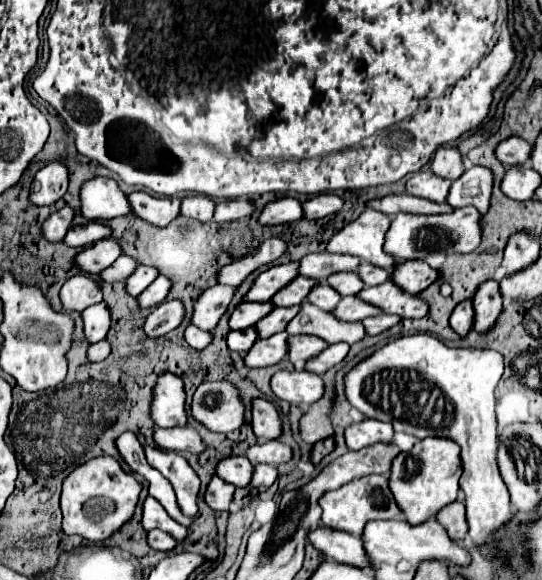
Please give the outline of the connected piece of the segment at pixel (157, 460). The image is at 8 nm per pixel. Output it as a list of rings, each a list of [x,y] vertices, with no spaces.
[[[144,446],[148,464],[160,470],[170,484],[174,486],[178,506],[184,514],[194,516],[198,512],[198,492],[200,492],[200,478],[188,464],[184,456],[172,450],[162,450],[158,446]]]

